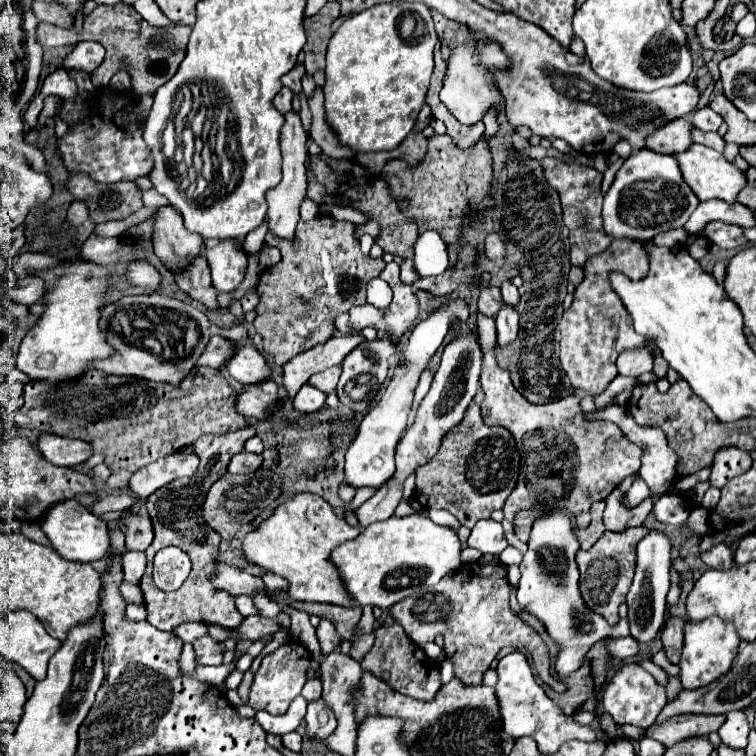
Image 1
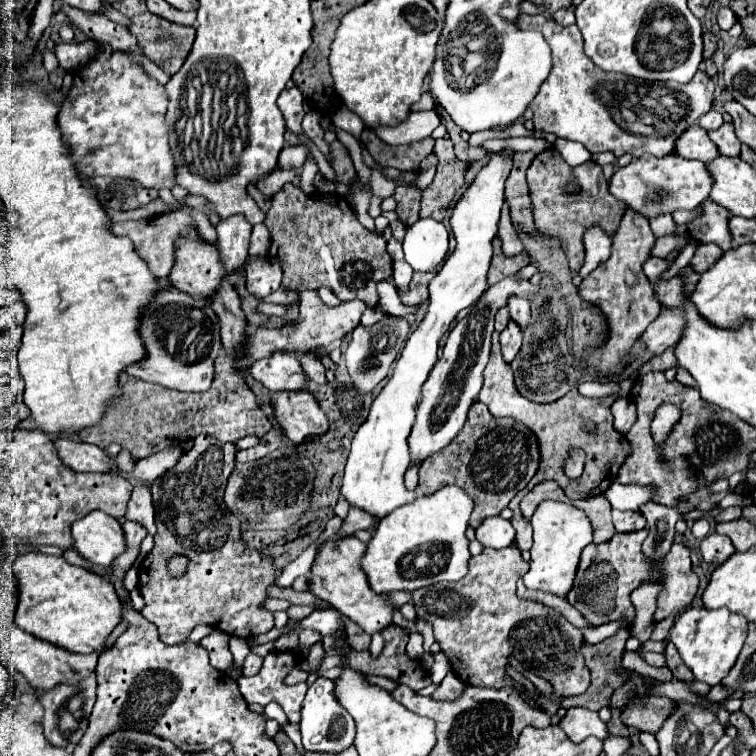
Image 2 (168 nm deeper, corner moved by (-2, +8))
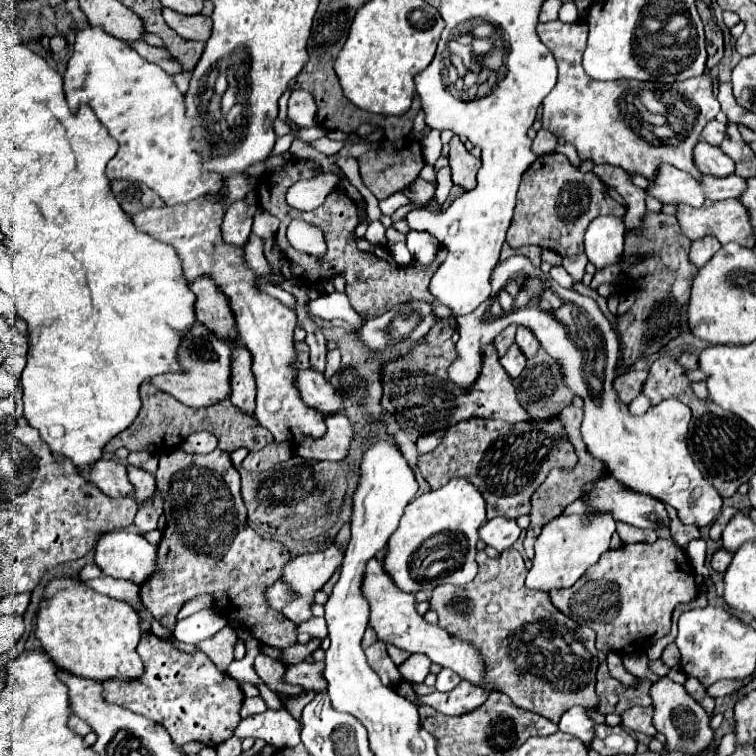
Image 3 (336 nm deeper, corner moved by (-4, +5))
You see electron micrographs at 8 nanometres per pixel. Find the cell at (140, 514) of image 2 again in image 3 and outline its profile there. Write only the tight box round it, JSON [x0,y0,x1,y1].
[128,467,156,505]

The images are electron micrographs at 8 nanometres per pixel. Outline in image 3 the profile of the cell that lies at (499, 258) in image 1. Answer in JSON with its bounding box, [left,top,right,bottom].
[506,153,626,257]

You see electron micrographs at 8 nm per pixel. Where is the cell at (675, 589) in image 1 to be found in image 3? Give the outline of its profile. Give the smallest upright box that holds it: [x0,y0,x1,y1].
[550,539,698,654]

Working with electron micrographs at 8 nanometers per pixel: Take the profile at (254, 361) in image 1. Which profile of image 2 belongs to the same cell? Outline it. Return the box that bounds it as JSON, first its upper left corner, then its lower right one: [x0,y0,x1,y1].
[250,352,306,392]

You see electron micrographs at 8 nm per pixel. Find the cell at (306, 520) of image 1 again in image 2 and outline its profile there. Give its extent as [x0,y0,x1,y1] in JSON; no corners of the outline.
[308,536,396,634]

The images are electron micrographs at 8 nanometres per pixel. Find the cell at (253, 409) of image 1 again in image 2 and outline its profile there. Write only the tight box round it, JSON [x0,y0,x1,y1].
[270,392,328,444]

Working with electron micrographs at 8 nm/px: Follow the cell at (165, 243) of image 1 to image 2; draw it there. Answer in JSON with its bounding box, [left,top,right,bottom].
[170,240,226,300]

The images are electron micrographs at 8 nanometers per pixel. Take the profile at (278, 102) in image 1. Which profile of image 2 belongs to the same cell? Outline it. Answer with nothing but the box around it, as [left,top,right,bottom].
[278,86,306,134]

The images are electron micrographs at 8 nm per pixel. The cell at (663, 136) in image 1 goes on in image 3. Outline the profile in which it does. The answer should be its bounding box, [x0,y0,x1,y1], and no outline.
[694,141,734,177]

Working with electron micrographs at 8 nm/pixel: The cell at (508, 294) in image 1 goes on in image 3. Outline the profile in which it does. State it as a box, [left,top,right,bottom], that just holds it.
[516,327,538,357]

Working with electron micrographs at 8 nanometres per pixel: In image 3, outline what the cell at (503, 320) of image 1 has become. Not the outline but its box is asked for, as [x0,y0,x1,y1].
[500,343,526,379]

